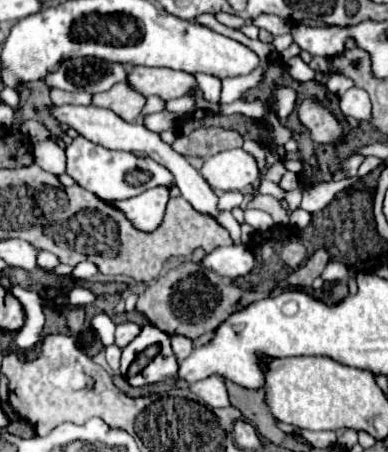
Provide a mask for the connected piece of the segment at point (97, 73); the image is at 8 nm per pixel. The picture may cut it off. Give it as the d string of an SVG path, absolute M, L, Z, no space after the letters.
M81 57L63 61L55 73L47 75L47 85L63 91L99 93L123 81L123 75L127 75L127 71L121 63L107 63L95 57Z

